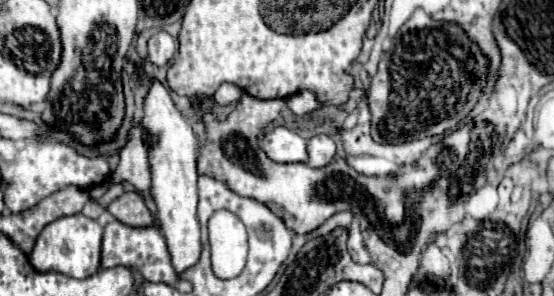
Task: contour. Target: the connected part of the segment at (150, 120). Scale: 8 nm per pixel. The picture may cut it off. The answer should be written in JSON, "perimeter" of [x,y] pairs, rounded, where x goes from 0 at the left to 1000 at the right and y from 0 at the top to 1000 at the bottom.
{"perimeter":[[[271,270],[271,304],[260,331],[260,385],[253,405],[267,480],[267,561],[274,581],[271,662],[282,689],[282,750],[300,804],[318,919],[332,919],[361,872],[361,757],[354,743],[357,696],[357,581],[354,500],[357,473],[336,399],[314,358],[307,304],[285,270]]]}

